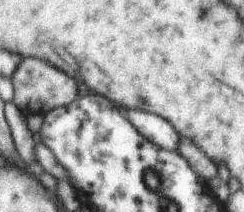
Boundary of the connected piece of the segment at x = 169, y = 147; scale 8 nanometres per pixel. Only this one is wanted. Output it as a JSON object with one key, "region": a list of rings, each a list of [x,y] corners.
{"region":[[[123,109],[131,125],[147,141],[154,142],[159,149],[165,151],[177,151],[179,143],[178,132],[170,122],[151,112],[141,111],[140,109]]]}

